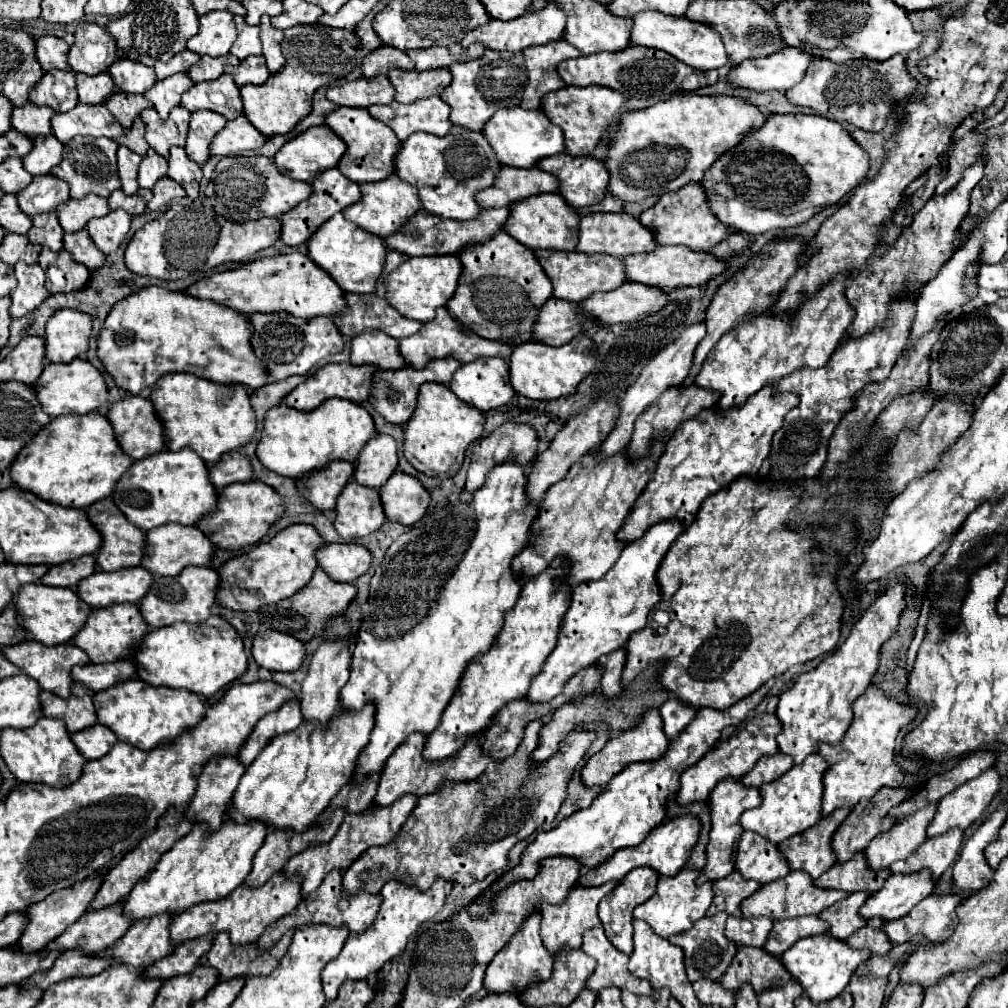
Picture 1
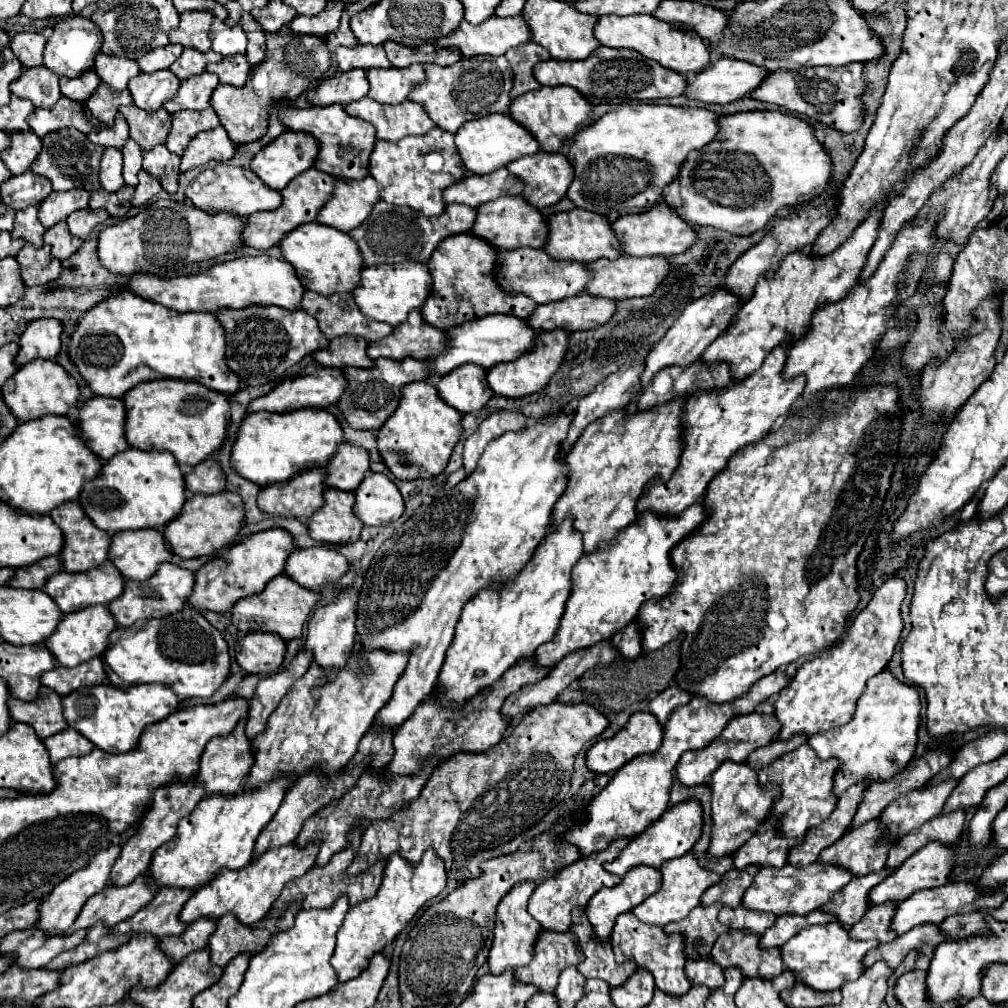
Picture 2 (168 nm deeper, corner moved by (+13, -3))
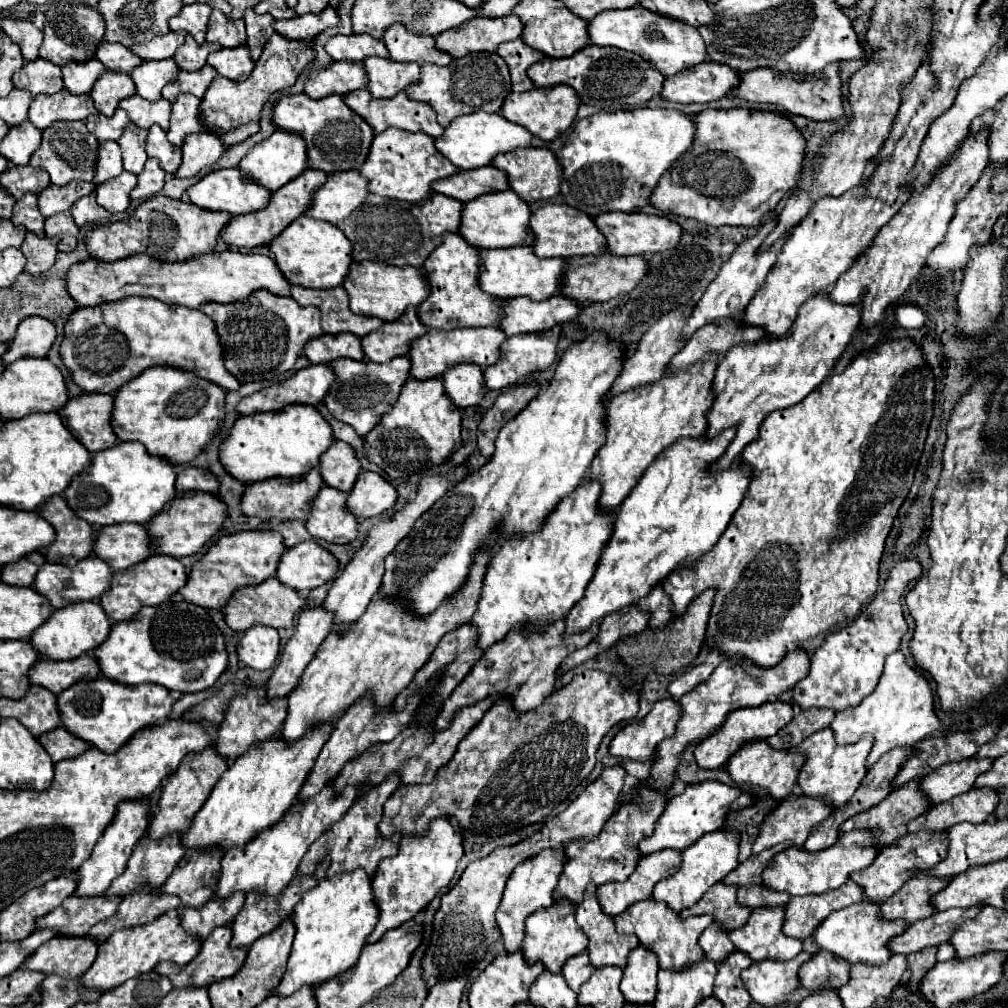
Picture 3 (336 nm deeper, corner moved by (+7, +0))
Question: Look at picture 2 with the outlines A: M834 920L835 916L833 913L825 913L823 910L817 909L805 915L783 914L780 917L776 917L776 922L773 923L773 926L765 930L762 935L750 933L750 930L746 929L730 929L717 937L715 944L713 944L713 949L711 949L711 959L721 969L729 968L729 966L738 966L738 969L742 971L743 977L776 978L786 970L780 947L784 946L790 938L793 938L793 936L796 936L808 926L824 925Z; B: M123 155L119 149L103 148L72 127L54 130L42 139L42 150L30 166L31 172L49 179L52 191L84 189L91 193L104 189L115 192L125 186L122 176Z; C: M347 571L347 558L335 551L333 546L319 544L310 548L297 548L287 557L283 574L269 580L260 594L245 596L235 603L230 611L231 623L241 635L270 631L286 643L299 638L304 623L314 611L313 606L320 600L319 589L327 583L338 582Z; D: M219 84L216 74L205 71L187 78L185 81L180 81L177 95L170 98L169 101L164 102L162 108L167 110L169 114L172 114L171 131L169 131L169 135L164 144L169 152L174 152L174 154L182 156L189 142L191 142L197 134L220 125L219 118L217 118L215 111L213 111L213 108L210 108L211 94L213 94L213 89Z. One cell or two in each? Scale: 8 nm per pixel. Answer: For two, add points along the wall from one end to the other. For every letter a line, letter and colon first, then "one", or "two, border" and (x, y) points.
A: two, border (760, 935), (759, 944), (763, 948), (779, 948)
B: two, border (104, 148), (100, 157), (97, 175), (102, 188)
C: two, border (283, 573), (291, 577), (302, 587), (317, 592)
D: two, border (209, 108), (186, 108), (175, 111), (172, 114)

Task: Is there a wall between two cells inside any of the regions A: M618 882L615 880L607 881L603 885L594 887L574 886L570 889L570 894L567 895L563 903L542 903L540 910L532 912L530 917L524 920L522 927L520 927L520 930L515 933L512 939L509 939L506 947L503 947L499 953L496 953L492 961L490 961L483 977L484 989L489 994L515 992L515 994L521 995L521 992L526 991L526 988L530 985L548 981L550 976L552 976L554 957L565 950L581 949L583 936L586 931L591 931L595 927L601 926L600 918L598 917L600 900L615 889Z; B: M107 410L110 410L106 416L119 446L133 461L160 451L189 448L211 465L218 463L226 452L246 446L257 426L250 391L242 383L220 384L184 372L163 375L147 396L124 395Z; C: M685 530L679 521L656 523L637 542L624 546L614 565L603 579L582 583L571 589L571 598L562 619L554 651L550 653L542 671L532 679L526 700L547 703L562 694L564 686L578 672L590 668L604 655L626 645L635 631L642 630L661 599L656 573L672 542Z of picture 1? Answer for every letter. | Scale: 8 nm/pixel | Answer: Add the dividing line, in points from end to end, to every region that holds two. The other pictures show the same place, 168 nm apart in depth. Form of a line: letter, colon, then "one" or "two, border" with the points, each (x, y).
A: two, border (538, 911), (540, 916), (540, 938), (543, 946), (553, 957)
B: two, border (147, 395), (163, 424), (164, 443), (167, 449)
C: one

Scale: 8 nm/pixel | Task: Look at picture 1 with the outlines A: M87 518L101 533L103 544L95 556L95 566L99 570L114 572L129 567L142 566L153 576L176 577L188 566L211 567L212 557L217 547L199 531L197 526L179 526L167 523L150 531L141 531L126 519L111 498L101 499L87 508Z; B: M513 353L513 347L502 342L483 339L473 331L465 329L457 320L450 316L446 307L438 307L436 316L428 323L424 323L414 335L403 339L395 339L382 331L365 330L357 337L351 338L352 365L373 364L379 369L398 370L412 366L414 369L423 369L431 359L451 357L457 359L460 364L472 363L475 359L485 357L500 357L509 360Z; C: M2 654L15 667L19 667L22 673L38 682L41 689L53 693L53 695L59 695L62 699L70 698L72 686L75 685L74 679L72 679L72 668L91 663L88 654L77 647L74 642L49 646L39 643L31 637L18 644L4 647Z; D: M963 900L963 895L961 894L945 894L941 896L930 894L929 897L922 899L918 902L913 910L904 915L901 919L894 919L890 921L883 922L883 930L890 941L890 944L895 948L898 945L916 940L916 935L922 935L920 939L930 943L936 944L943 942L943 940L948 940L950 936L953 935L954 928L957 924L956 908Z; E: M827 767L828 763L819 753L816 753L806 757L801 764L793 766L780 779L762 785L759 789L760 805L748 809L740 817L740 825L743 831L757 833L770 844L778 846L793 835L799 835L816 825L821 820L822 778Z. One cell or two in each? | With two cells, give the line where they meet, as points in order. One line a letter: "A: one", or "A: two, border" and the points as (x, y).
A: two, border (146, 532), (145, 549), (140, 561), (141, 565)
B: two, border (399, 340), (398, 347), (400, 353), (409, 365)
C: one
D: one
E: one

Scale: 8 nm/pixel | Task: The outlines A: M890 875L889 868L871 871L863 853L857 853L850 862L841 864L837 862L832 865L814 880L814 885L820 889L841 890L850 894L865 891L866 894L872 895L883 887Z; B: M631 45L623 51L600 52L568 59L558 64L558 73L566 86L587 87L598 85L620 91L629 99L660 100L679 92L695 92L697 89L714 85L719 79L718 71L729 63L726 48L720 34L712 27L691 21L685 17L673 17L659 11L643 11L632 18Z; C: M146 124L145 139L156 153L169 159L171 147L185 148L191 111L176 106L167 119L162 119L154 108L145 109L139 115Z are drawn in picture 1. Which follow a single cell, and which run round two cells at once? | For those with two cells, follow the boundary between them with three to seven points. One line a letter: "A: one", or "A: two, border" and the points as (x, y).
A: one
B: two, border (631, 44), (658, 48), (672, 54), (687, 66), (692, 66), (699, 70), (715, 70)
C: one

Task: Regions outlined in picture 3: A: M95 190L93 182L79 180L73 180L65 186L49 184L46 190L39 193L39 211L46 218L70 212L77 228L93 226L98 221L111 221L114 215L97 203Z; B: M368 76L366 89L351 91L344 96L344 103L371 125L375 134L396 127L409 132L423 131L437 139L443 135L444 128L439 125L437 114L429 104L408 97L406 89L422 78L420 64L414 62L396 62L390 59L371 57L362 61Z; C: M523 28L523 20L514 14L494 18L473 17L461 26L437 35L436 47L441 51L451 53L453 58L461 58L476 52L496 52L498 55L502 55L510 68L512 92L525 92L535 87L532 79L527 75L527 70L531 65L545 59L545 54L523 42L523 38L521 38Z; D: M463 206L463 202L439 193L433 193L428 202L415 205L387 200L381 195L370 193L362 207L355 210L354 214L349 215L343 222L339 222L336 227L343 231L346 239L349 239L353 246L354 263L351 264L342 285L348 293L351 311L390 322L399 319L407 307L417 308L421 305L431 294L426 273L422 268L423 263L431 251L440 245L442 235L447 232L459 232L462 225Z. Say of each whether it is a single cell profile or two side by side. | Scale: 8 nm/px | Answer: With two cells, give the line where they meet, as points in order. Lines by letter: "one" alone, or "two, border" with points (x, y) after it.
A: two, border (93, 192), (79, 198), (70, 207), (70, 211)
B: two, border (366, 87), (375, 97), (389, 97), (402, 90), (405, 91)
C: two, border (520, 38), (506, 40), (496, 51)
D: two, border (354, 262), (371, 259), (391, 264), (411, 264), (421, 268)

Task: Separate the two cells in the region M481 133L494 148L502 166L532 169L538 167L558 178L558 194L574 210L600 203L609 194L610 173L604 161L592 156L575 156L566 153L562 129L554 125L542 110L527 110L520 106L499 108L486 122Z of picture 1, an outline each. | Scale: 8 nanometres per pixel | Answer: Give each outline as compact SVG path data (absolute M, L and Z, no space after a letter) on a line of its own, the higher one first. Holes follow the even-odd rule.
M520 106L499 108L486 122L481 133L494 148L498 162L502 163L502 166L532 169L537 167L539 159L566 151L562 129L547 119L542 110L527 110Z
M563 152L539 159L537 167L558 178L557 192L574 210L600 203L609 194L610 173L605 162L600 159L592 156L569 155L569 153Z

